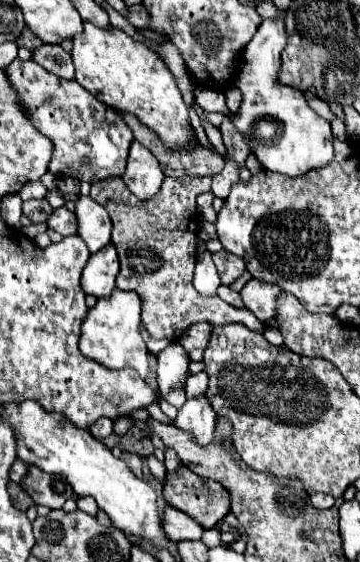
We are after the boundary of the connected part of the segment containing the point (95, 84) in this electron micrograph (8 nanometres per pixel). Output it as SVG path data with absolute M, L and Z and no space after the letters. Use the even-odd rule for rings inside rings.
M86 23L84 33L76 35L72 41L76 81L100 103L118 113L138 117L168 149L190 151L196 147L188 107L182 101L172 73L154 51L132 41L120 29L100 29L92 23Z

